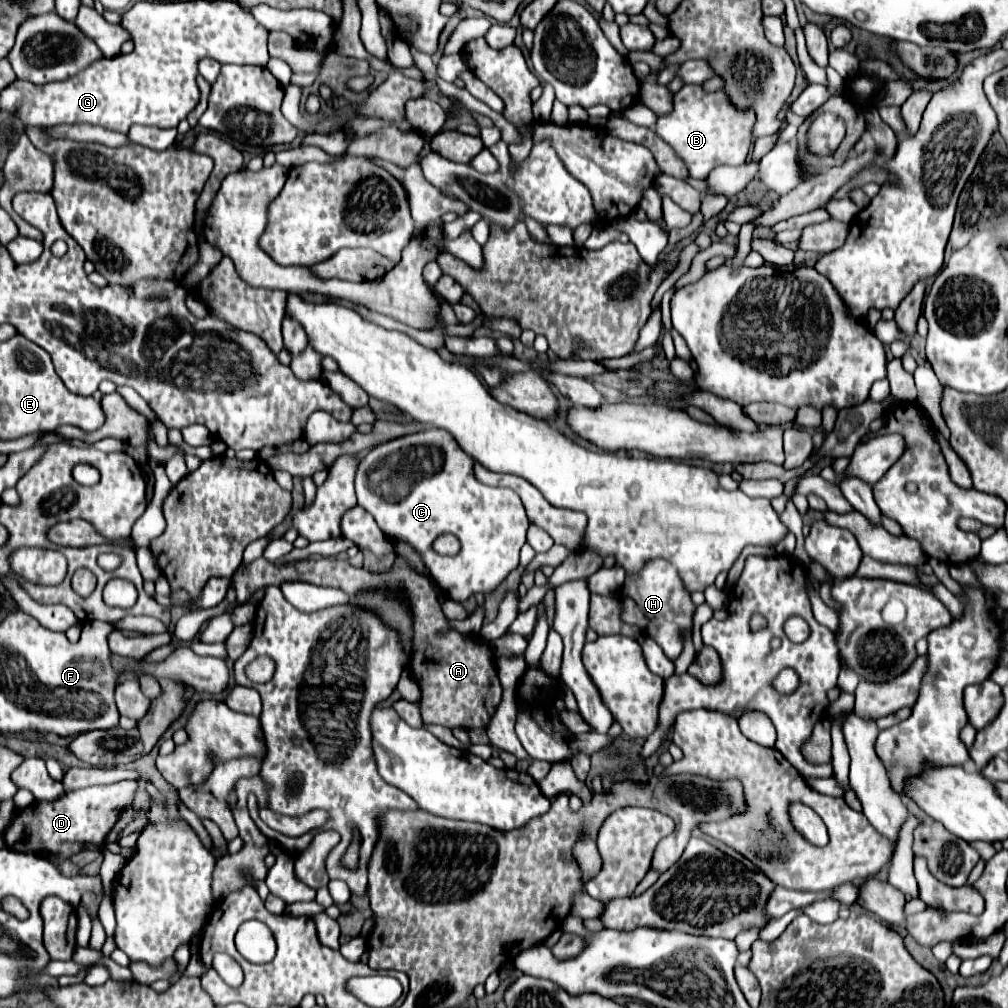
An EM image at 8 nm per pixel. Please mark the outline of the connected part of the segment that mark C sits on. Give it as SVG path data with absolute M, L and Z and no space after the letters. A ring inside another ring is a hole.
M423 429L373 447L359 461L355 473L355 493L357 505L375 517L379 529L391 541L403 539L423 555L423 561L439 583L441 591L453 601L461 603L473 593L493 591L519 565L519 549L527 542L529 527L529 519L519 495L505 487L489 487L479 483L473 475L473 459L457 447L455 439L451 439L447 431ZM441 533L453 533L461 541L459 555L441 557L431 551L431 543Z

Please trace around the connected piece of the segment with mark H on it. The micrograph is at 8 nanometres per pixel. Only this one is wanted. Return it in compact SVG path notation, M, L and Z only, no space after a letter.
M651 559L643 565L641 571L625 577L625 583L621 587L621 597L623 597L621 621L637 625L643 635L651 637L663 649L663 653L671 661L675 661L683 651L685 643L683 631L693 629L693 613L695 613L691 593L683 587L677 569L663 559Z

